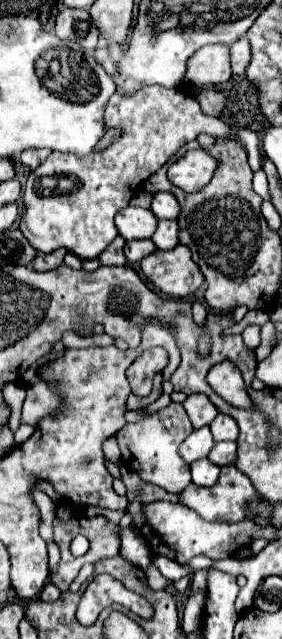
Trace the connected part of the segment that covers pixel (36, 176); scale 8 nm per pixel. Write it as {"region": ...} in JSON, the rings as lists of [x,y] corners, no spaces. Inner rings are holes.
{"region":[[[150,85],[132,97],[114,93],[106,107],[104,125],[106,129],[120,131],[120,137],[114,139],[106,149],[92,151],[84,157],[54,151],[40,167],[30,173],[24,191],[24,215],[20,221],[20,231],[34,249],[52,253],[64,247],[82,259],[96,259],[118,235],[114,217],[120,209],[128,207],[130,199],[134,197],[134,183],[144,183],[146,177],[154,175],[184,143],[194,141],[200,133],[240,141],[249,154],[257,151],[257,159],[249,165],[253,172],[261,169],[263,155],[259,134],[247,128],[233,131],[218,117],[204,115],[198,99],[178,89]],[[46,177],[58,179],[58,187],[54,187],[50,195],[46,195],[44,187],[40,185],[40,181]],[[62,179],[66,179],[64,187],[60,187]]]}

